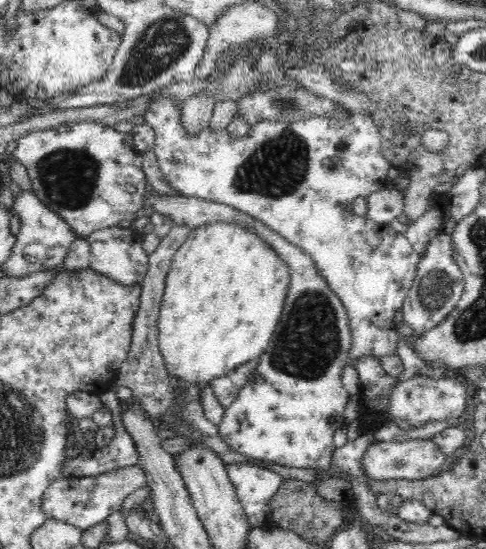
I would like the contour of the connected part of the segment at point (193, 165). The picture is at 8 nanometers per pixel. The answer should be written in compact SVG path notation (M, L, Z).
M161 96L149 104L143 116L155 132L153 152L167 185L186 197L237 208L269 225L285 240L313 257L318 272L349 314L353 336L349 358L353 366L361 357L381 359L397 354L401 334L396 329L394 318L409 295L421 256L404 234L387 225L371 225L366 216L353 214L352 204L357 197L373 194L389 183L387 171L392 164L383 156L380 129L372 116L353 113L347 117L311 116L295 122L261 120L250 126L245 136L233 138L227 130L212 130L210 126L192 136L182 127L181 113L181 106L175 104L170 96Z

